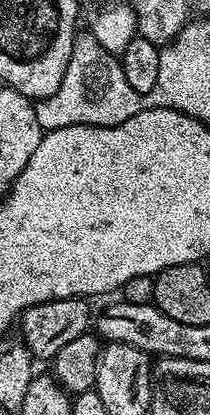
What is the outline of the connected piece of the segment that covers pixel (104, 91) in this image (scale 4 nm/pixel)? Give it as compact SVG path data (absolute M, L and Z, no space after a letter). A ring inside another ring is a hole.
M80 31L76 34L61 86L54 95L34 103L35 114L45 132L76 125L117 126L139 112L136 105L132 105L132 97L140 94L127 82L119 58L106 51L90 31ZM92 97L96 97L96 121L92 121L92 113L88 113ZM100 97L104 97L104 101L100 101ZM108 97L112 97L112 101L108 101ZM120 101L124 101L124 113L116 117L116 105L120 105ZM100 105L104 105L104 109L100 109Z

